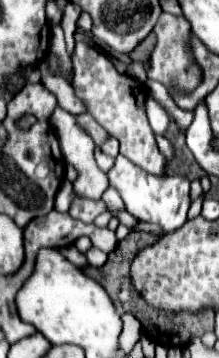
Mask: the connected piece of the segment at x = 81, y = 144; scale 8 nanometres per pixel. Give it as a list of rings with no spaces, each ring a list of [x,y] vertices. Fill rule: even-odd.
[[[56,106],[56,110],[52,112],[50,126],[58,136],[66,162],[72,164],[78,172],[78,178],[74,182],[74,192],[82,198],[98,200],[108,188],[108,176],[96,164],[94,140],[76,122],[76,118],[70,112],[66,112],[62,106]]]

